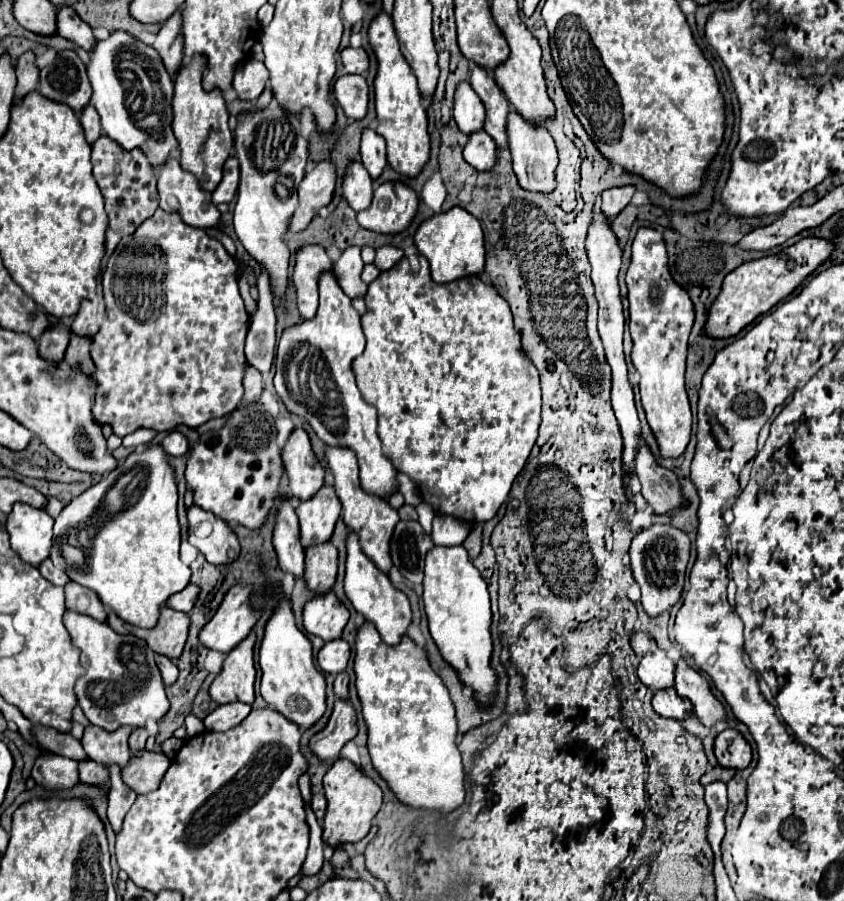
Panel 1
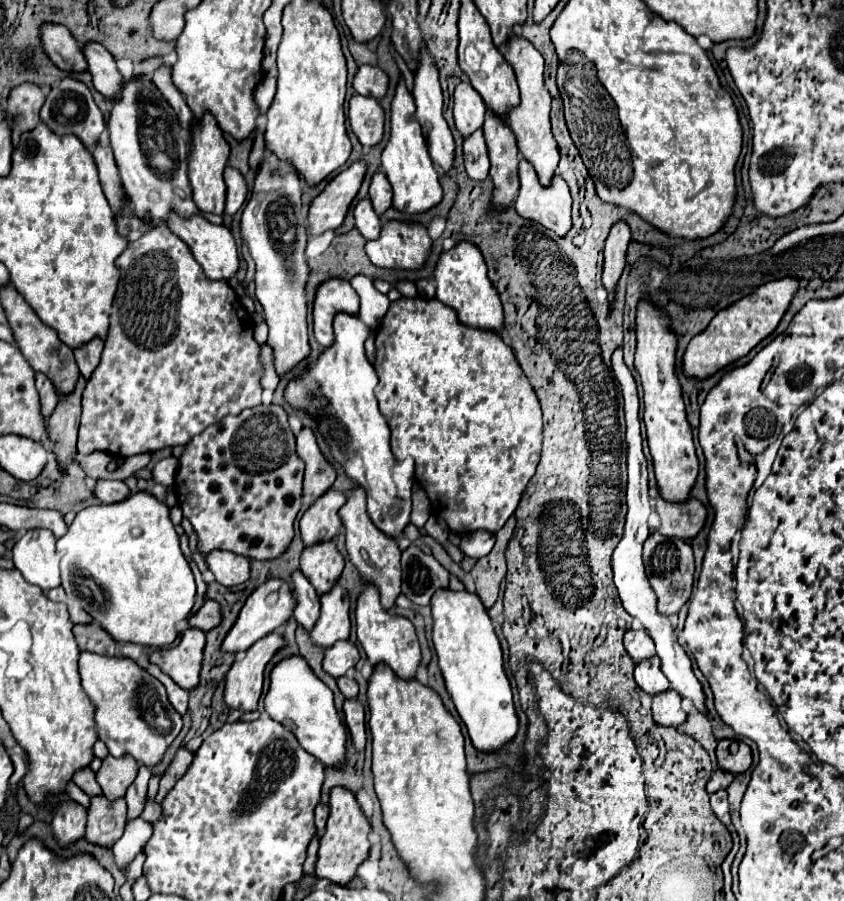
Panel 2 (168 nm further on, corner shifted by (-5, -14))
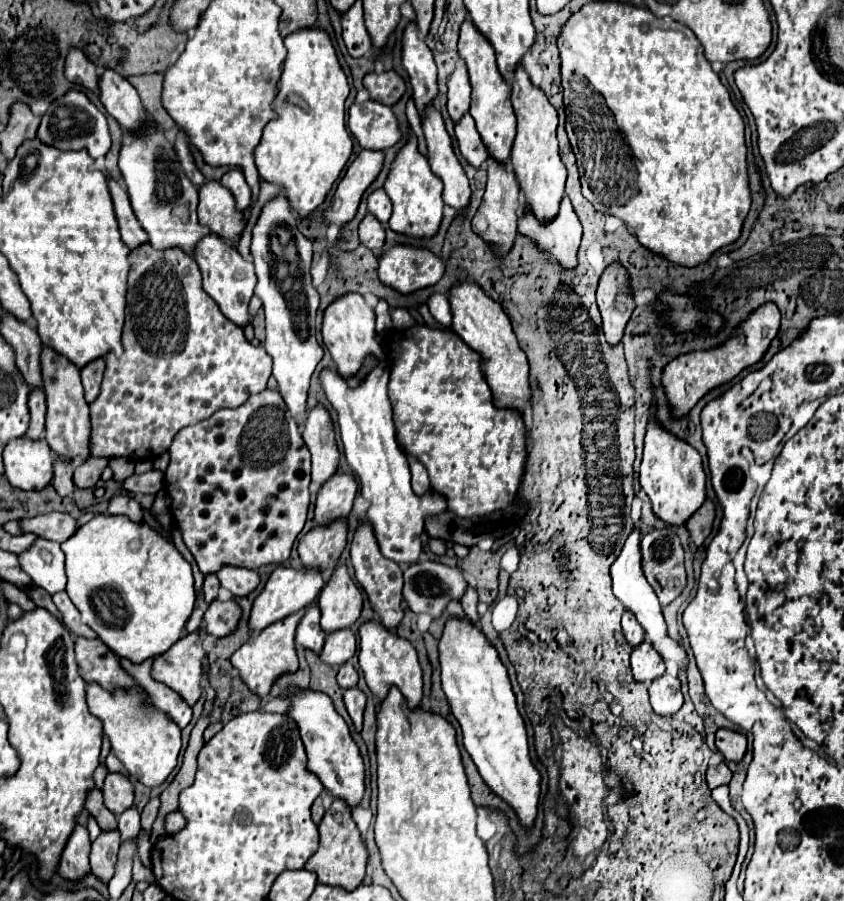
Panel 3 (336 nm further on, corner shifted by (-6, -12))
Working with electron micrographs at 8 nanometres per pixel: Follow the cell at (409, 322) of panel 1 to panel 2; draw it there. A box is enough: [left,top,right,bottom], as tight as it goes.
[375,298,541,532]

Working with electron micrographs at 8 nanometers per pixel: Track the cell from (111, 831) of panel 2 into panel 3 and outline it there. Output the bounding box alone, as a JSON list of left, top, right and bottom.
[90,830,120,882]

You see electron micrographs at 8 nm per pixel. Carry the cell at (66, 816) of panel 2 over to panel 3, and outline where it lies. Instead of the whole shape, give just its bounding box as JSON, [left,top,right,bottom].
[58,824,90,880]

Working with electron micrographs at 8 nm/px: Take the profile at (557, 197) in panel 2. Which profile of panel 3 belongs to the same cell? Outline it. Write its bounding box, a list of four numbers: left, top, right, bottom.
[518,196,582,268]

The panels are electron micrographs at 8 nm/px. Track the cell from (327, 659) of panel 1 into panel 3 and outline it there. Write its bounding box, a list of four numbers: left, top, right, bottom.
[320,628,356,666]

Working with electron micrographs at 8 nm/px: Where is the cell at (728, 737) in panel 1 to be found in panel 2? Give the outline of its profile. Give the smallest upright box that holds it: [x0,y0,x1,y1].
[717,740,751,774]

